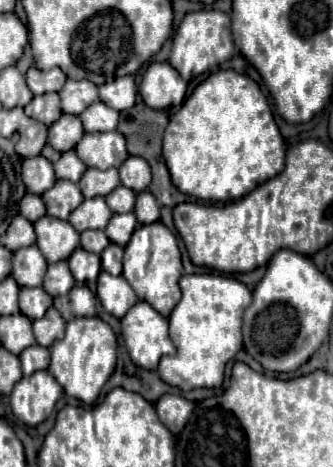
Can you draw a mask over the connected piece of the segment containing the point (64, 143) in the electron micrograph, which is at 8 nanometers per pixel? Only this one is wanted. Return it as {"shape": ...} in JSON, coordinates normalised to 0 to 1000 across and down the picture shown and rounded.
{"shape":[[[186,246],[144,281],[144,306],[174,323],[210,323],[228,315],[234,298],[246,298],[252,272],[228,246]]]}

